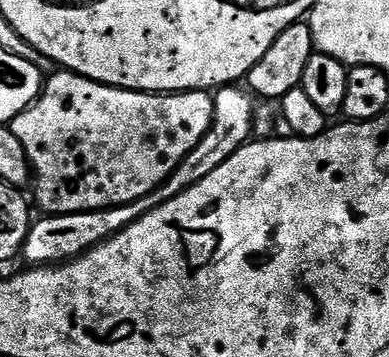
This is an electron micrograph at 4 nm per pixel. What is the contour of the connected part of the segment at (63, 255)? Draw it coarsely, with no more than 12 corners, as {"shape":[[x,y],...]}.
{"shape":[[239,85],[214,92],[205,137],[157,190],[104,211],[36,218],[31,265],[82,255],[205,181],[252,138],[257,107]]}

